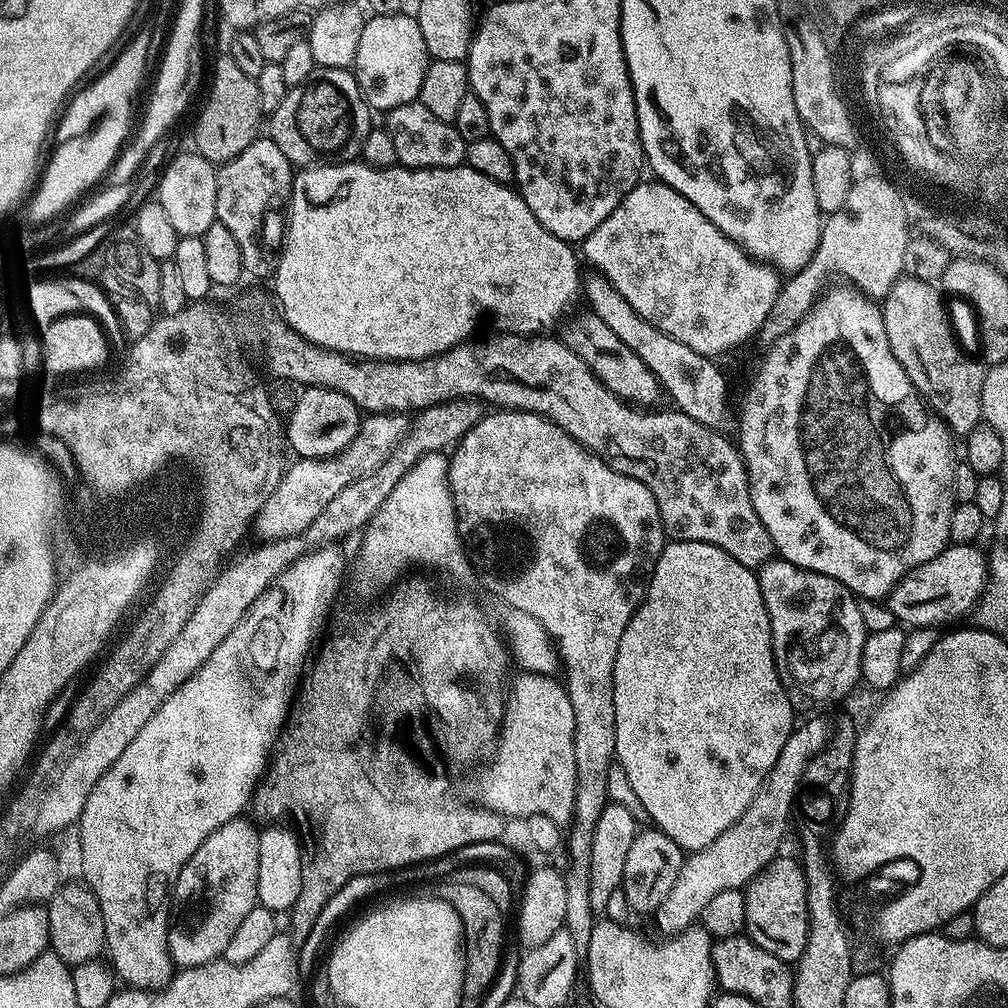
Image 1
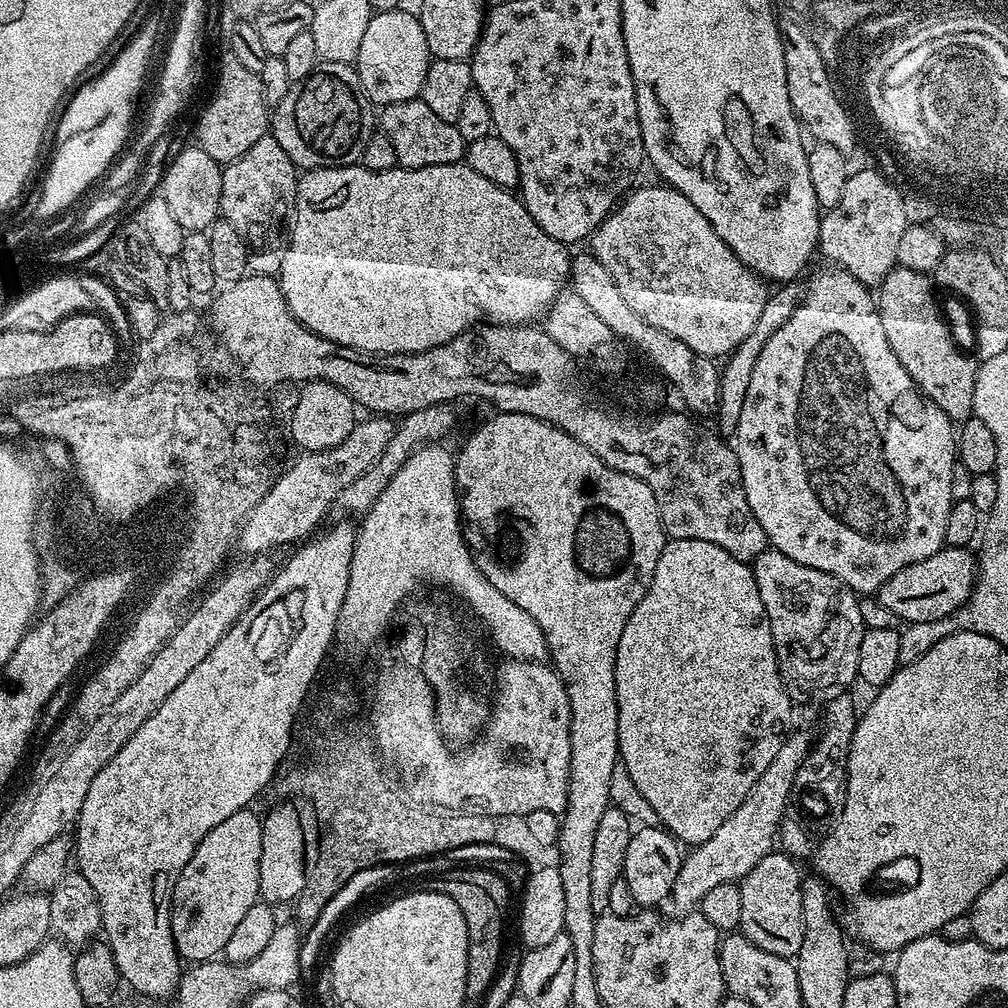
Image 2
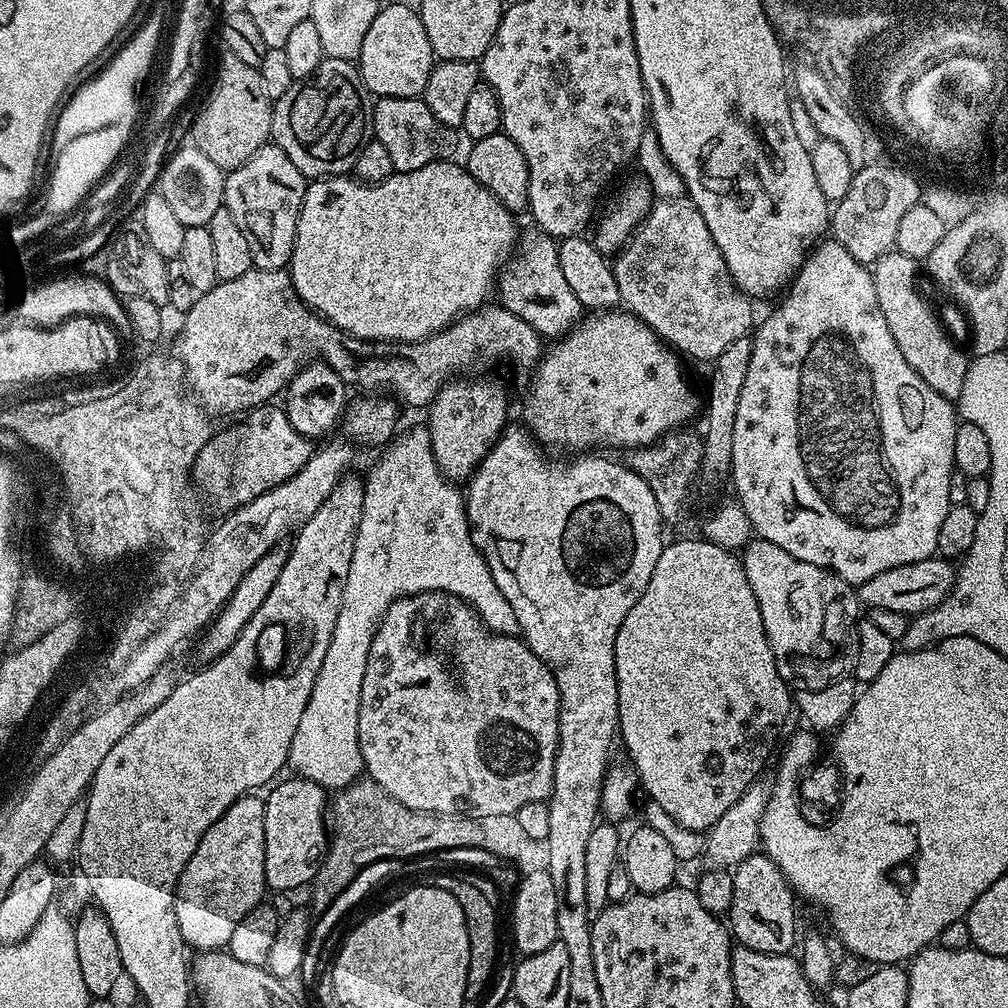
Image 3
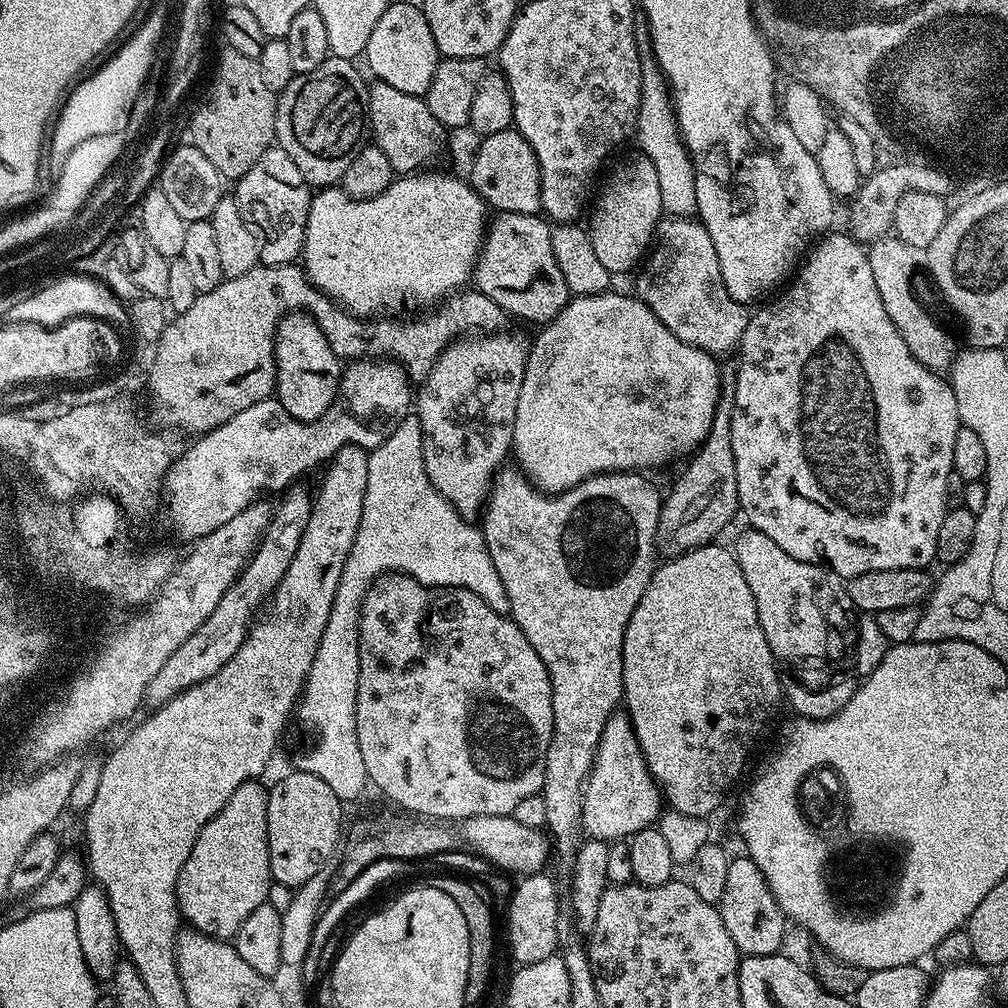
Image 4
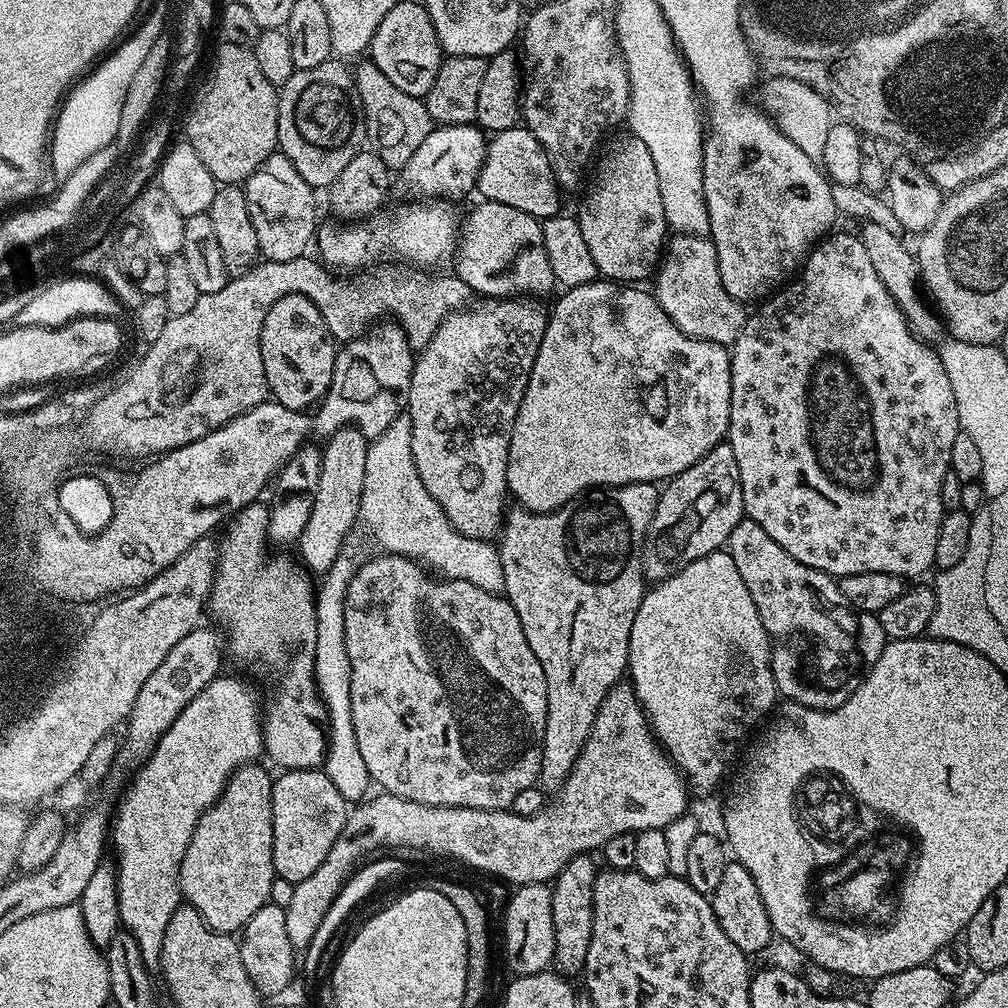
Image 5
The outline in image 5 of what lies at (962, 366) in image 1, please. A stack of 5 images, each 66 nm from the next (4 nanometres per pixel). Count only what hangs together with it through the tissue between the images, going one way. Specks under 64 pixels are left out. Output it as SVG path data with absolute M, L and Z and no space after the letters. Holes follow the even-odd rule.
M871 222L865 225L864 229L859 229L858 235L860 241L866 246L866 255L870 257L870 263L874 265L878 278L882 278L882 284L886 286L886 290L890 290L890 298L894 298L894 302L907 318L908 324L912 327L912 333L925 342L939 341L946 328L941 317L935 311L928 312L927 306L924 305L925 297L918 287L918 281L921 279L920 266L913 249L904 248L903 242L898 238L899 235L886 230L886 226L878 226ZM916 284L918 289L916 289Z

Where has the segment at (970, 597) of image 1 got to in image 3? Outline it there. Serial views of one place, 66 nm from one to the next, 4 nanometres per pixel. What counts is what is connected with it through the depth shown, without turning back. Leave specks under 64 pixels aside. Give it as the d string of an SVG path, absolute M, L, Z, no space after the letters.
M933 558L922 562L910 562L906 566L894 566L894 570L882 570L866 582L858 585L858 599L865 609L881 608L898 610L898 614L909 618L919 616L937 608L943 600L952 594L956 585L957 569L943 558Z

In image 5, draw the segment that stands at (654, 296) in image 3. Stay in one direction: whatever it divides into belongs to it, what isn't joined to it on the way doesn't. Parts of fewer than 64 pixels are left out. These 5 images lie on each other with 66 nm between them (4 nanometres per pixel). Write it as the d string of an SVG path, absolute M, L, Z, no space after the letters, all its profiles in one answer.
M673 235L654 273L654 295L666 314L687 336L731 346L746 319L745 305L726 294L718 270L718 254L711 239L702 236Z

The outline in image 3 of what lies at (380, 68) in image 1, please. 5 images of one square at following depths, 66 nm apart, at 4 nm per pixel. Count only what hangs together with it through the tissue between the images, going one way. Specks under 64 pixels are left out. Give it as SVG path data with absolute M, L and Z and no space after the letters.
M388 4L385 8L383 5L374 22L370 22L366 38L362 38L358 67L365 89L376 98L419 97L426 86L426 78L430 78L433 63L430 38L426 38L426 26L422 26L419 11L408 4Z

